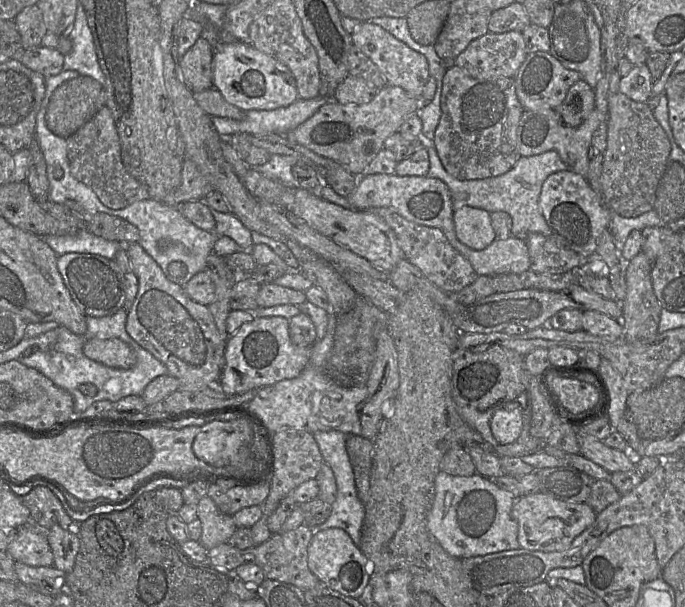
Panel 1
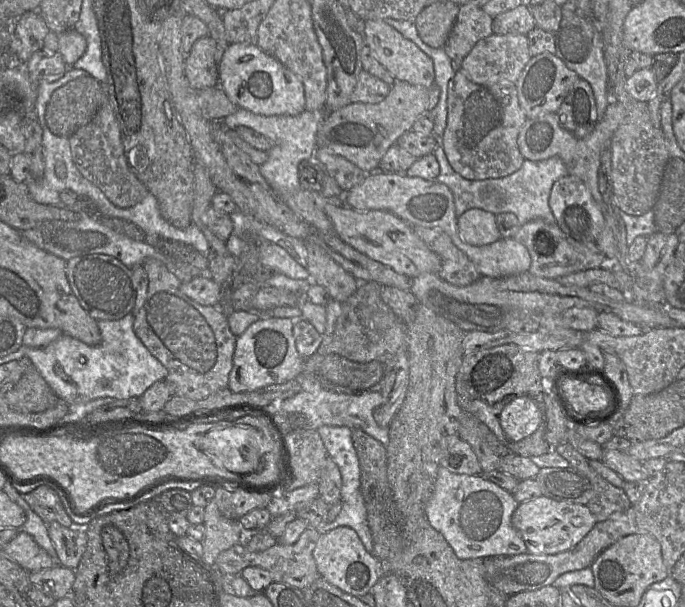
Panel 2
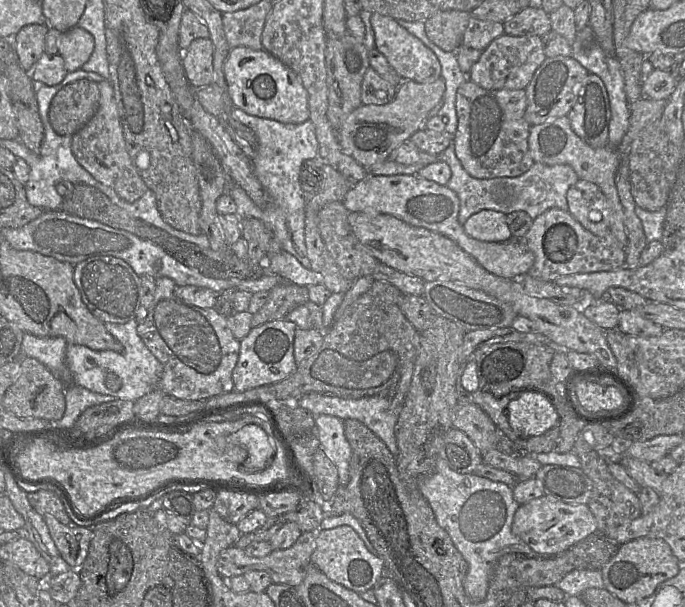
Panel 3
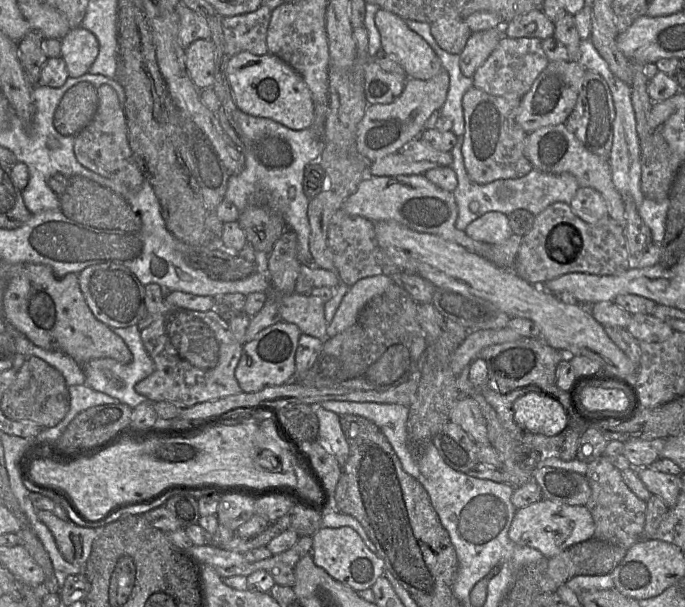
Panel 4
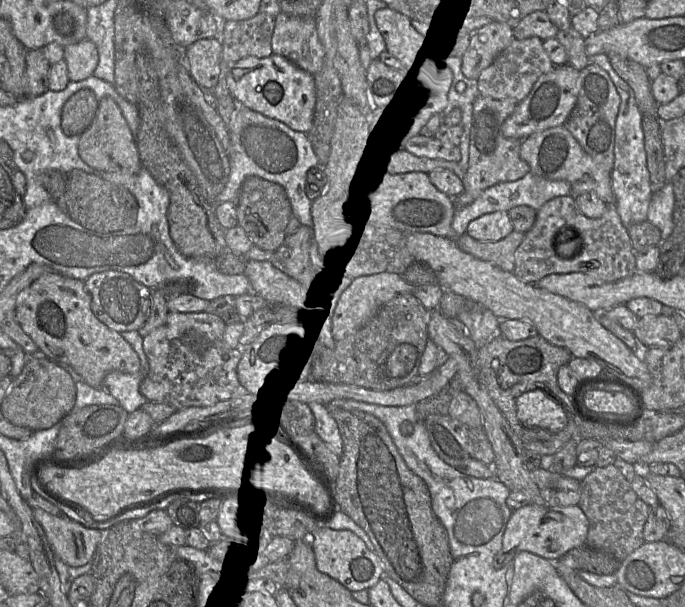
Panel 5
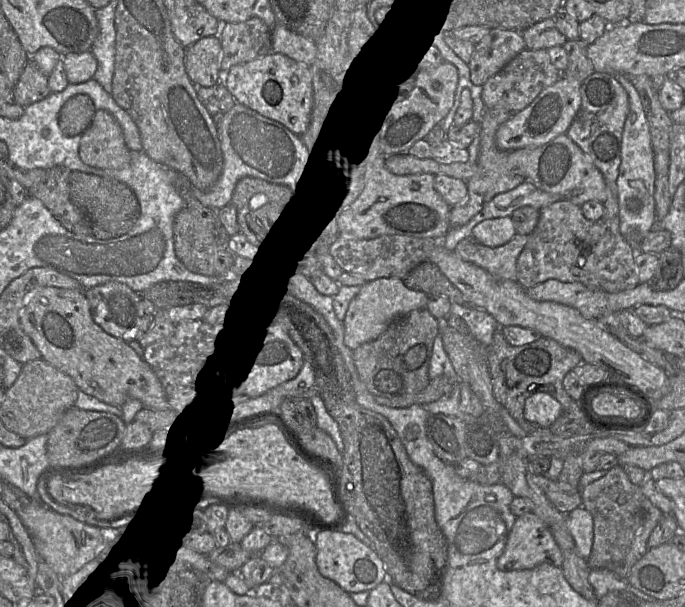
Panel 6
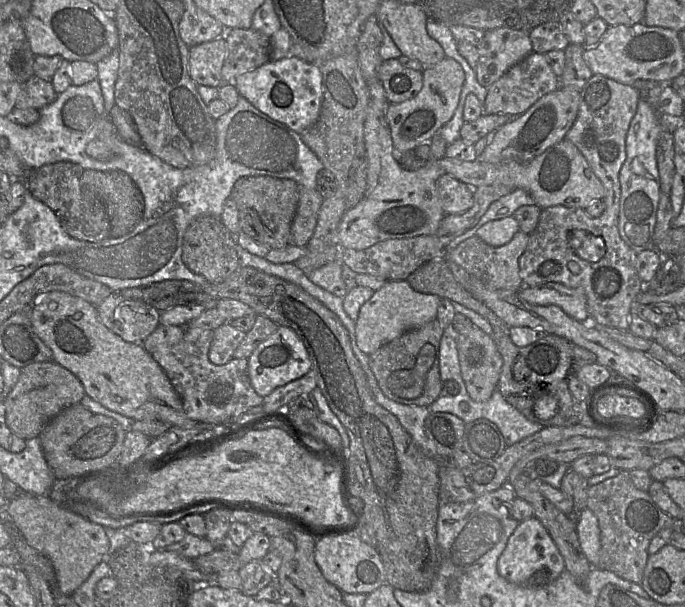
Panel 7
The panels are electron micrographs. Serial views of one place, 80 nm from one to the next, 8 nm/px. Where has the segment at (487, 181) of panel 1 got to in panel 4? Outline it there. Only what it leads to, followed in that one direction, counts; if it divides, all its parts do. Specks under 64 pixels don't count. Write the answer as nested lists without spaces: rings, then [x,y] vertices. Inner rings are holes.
[[[463,136],[457,137],[457,143],[450,150],[453,161],[452,169],[457,176],[457,187],[453,195],[458,208],[456,228],[465,231],[470,222],[489,211],[499,211],[506,215],[517,209],[525,209],[534,216],[541,213],[555,202],[571,203],[578,188],[577,179],[570,173],[549,174],[533,168],[529,173],[520,178],[498,179],[486,184],[472,181],[465,169],[462,155]]]

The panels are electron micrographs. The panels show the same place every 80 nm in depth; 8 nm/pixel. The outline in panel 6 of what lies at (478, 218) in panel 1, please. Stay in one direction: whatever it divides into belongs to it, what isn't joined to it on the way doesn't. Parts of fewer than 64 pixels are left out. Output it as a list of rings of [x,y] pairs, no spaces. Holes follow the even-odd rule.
[[[510,216],[483,220],[472,230],[472,236],[488,247],[498,247],[509,242],[517,234]]]

